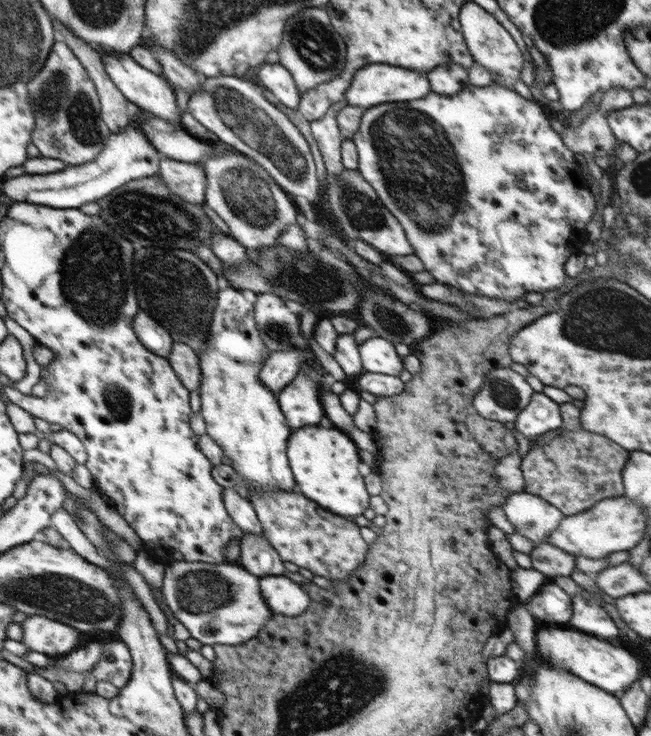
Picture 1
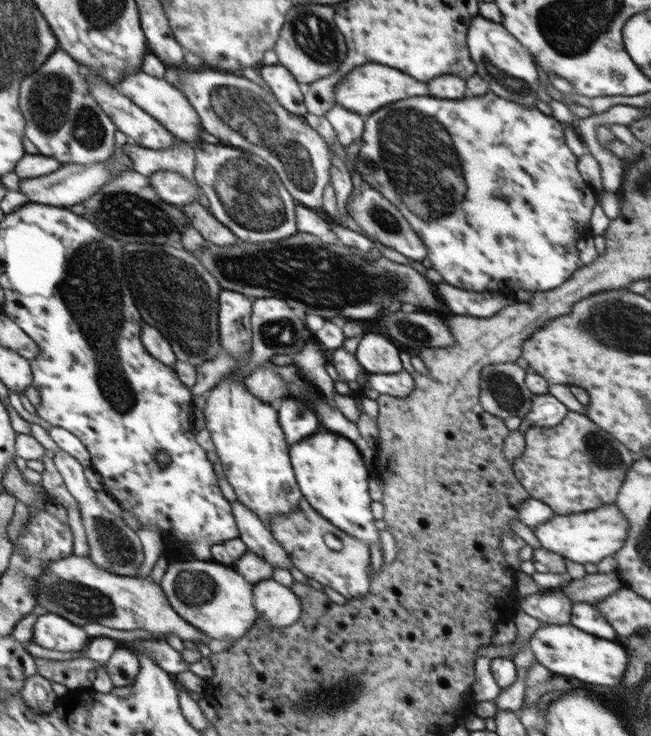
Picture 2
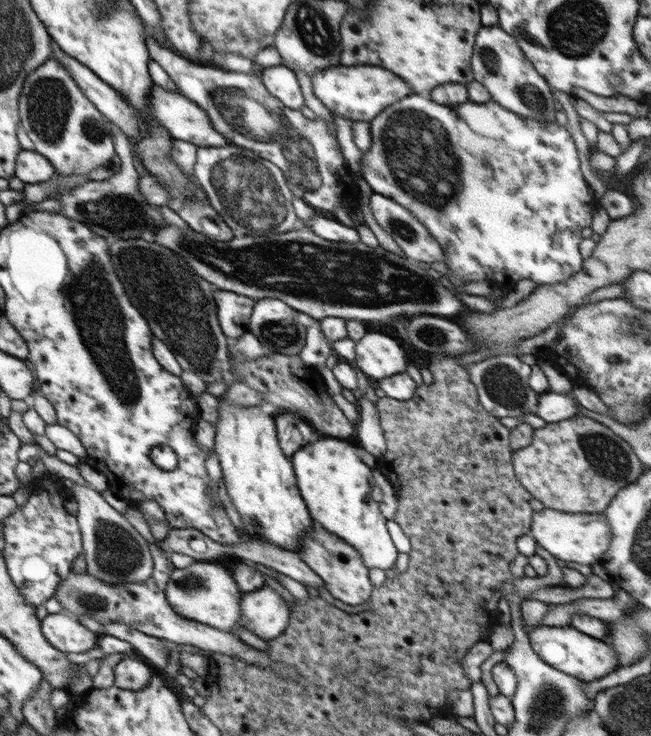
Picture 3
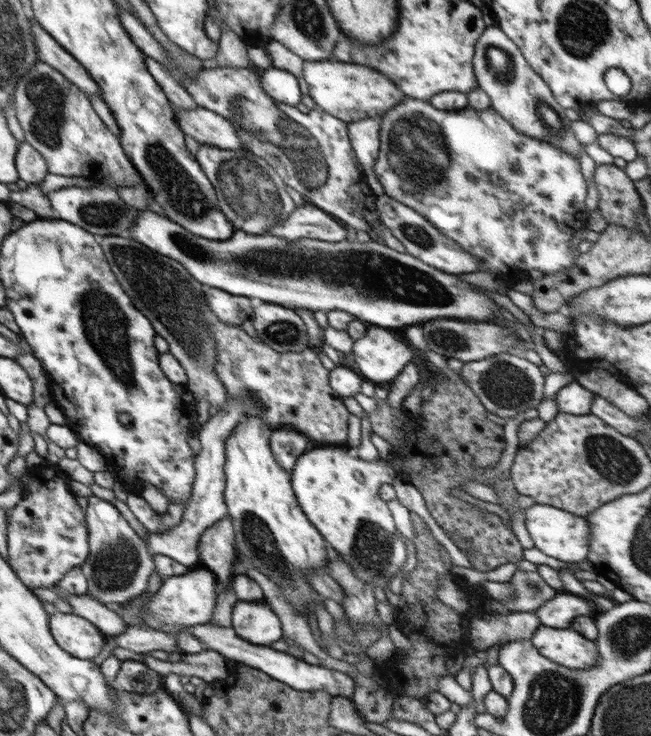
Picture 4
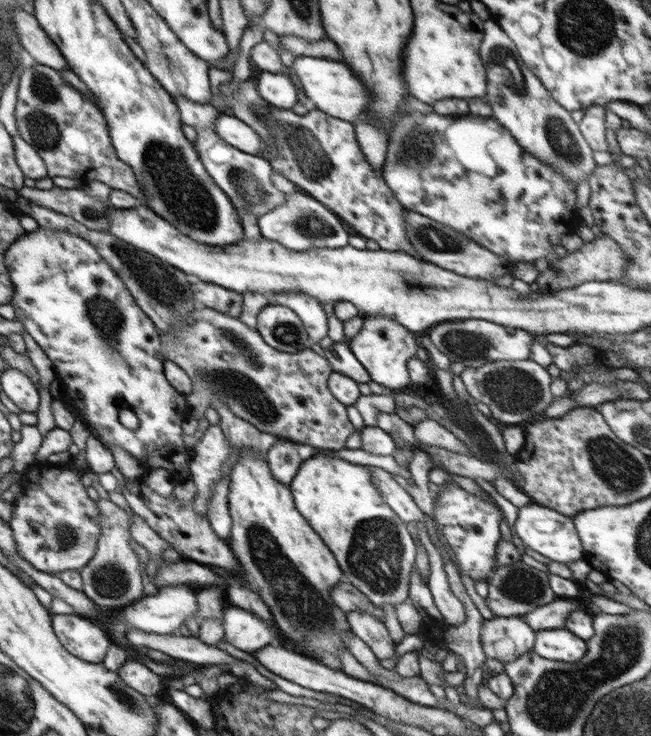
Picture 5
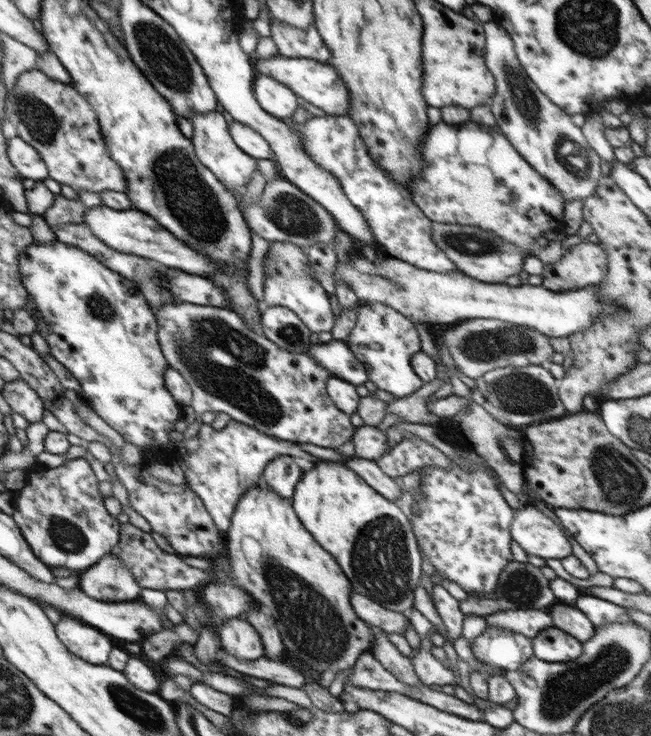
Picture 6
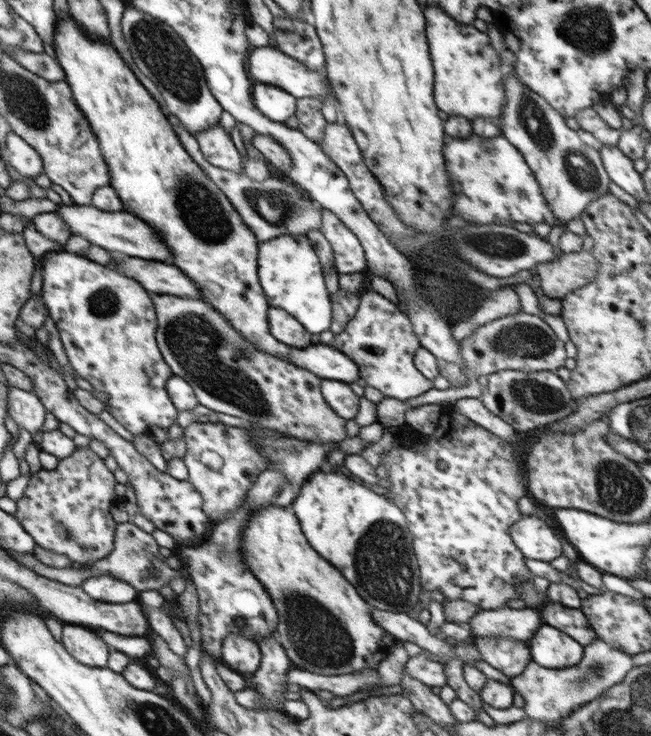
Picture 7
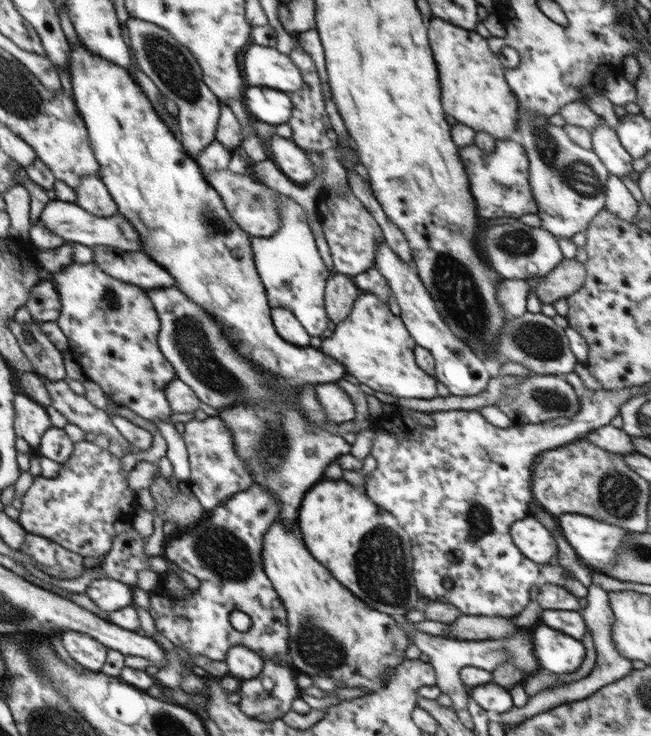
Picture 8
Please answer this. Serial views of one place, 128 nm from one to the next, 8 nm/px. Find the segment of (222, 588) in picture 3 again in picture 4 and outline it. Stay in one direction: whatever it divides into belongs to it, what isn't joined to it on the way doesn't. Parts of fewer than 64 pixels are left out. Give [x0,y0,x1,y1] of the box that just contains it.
[147,565,218,629]

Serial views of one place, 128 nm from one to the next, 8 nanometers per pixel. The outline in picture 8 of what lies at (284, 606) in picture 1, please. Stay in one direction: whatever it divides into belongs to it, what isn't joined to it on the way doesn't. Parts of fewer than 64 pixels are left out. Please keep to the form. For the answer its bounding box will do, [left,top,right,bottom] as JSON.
[225,646,264,681]

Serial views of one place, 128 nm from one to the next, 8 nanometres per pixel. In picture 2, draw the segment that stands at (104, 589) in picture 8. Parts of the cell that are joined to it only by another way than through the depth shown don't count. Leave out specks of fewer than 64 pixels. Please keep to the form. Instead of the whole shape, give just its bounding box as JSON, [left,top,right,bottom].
[53,448,144,576]

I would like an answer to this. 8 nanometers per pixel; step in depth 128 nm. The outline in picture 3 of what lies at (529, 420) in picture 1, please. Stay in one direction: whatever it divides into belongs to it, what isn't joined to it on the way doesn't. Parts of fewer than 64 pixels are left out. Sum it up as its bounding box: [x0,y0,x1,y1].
[536,390,579,424]

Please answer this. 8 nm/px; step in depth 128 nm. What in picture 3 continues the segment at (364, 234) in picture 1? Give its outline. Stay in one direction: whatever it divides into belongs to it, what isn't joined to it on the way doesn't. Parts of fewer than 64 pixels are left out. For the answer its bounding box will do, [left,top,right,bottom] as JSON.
[370,193,445,264]

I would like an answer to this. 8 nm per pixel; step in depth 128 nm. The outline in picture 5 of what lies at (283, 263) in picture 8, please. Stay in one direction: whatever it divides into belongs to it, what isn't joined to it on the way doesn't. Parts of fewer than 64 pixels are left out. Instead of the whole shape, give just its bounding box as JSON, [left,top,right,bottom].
[268,291,328,342]

